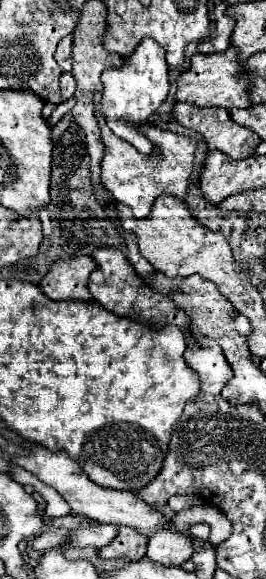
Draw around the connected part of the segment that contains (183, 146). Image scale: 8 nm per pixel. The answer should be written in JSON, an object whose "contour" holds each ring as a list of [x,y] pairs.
{"contour":[[[99,105],[95,107],[95,117],[101,129],[101,143],[105,145],[105,153],[101,159],[101,183],[111,193],[111,197],[119,203],[131,207],[133,215],[143,219],[149,215],[153,199],[161,193],[175,195],[185,199],[189,175],[193,171],[193,153],[195,153],[195,139],[187,135],[177,135],[171,131],[163,131],[153,125],[141,125],[141,133],[153,143],[153,151],[149,155],[139,153],[131,143],[119,139],[105,123],[105,117],[99,113]]]}

